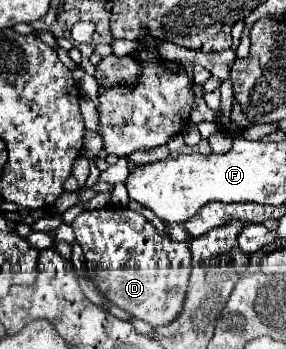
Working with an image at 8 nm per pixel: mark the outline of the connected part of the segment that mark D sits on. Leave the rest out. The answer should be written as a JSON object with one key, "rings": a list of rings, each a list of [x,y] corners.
{"rings":[[[104,206],[98,210],[84,210],[72,222],[76,242],[84,250],[88,278],[96,284],[96,288],[118,308],[128,314],[148,322],[150,326],[168,324],[178,316],[178,306],[182,306],[182,294],[186,294],[186,284],[192,268],[192,258],[188,250],[188,242],[174,242],[166,236],[160,236],[154,226],[150,226],[142,214],[136,214],[122,206]]]}

